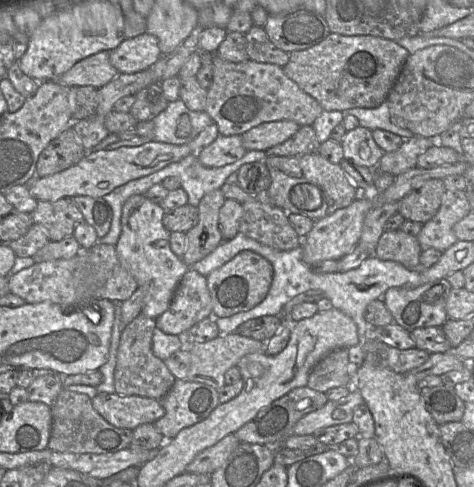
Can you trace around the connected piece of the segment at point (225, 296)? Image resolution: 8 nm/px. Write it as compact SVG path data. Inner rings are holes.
M244 250L212 271L206 278L211 296L212 313L216 317L224 318L248 311L266 298L273 279L273 267L263 256Z

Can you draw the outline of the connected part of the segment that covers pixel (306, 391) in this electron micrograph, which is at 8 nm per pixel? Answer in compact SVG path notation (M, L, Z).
M307 386L291 390L284 396L261 409L254 419L243 425L236 433L240 443L260 444L274 451L282 449L282 442L292 435L295 424L306 414L320 409L328 402L326 395Z

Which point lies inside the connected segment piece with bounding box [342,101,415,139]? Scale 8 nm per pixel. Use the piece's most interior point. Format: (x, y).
(379, 117)

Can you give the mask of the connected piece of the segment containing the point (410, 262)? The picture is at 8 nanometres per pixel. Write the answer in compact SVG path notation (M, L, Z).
M400 229L385 230L377 243L375 256L381 260L395 261L408 269L416 270L420 267L421 252L422 249L416 236Z

